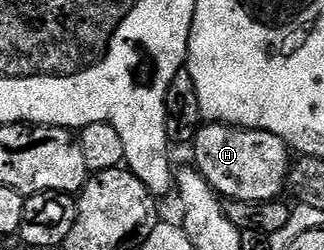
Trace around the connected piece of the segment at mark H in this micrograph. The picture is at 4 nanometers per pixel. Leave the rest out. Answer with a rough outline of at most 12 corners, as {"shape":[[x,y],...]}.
{"shape":[[199,127],[195,169],[223,199],[270,202],[292,154],[271,133]]}

